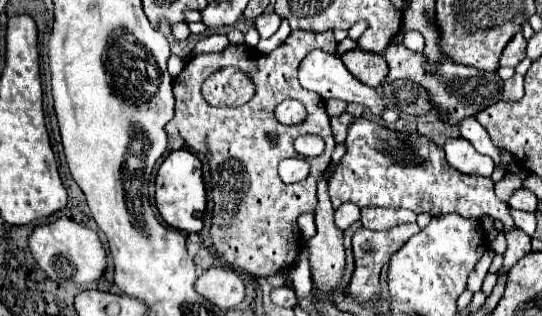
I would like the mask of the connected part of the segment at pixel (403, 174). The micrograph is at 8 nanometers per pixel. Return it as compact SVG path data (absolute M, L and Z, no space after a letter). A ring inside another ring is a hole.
M357 118L349 128L345 144L347 152L337 166L335 176L329 180L333 208L339 208L343 202L353 202L361 208L407 208L415 214L429 212L431 216L449 212L455 212L463 218L489 214L491 218L503 222L503 234L511 232L515 226L509 206L495 196L493 180L455 172L447 164L445 152L425 136L405 138L395 130L387 130L371 120Z

